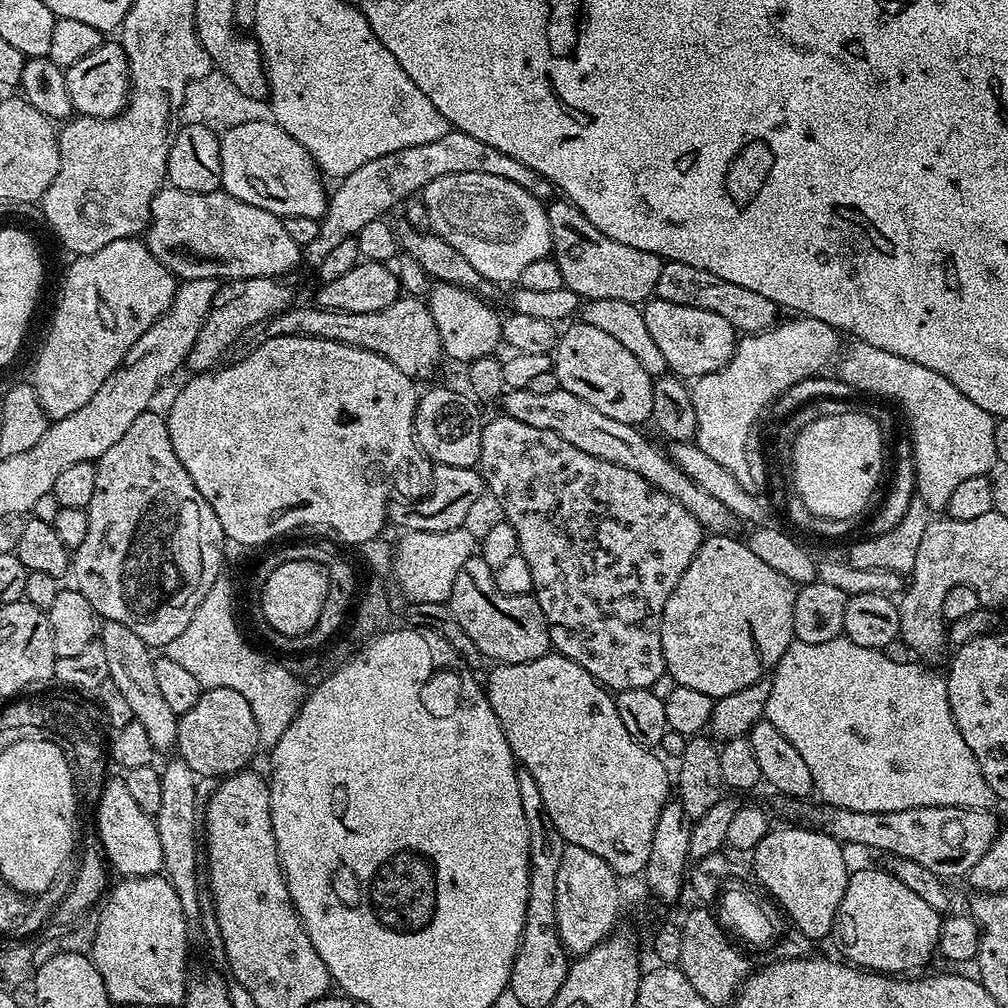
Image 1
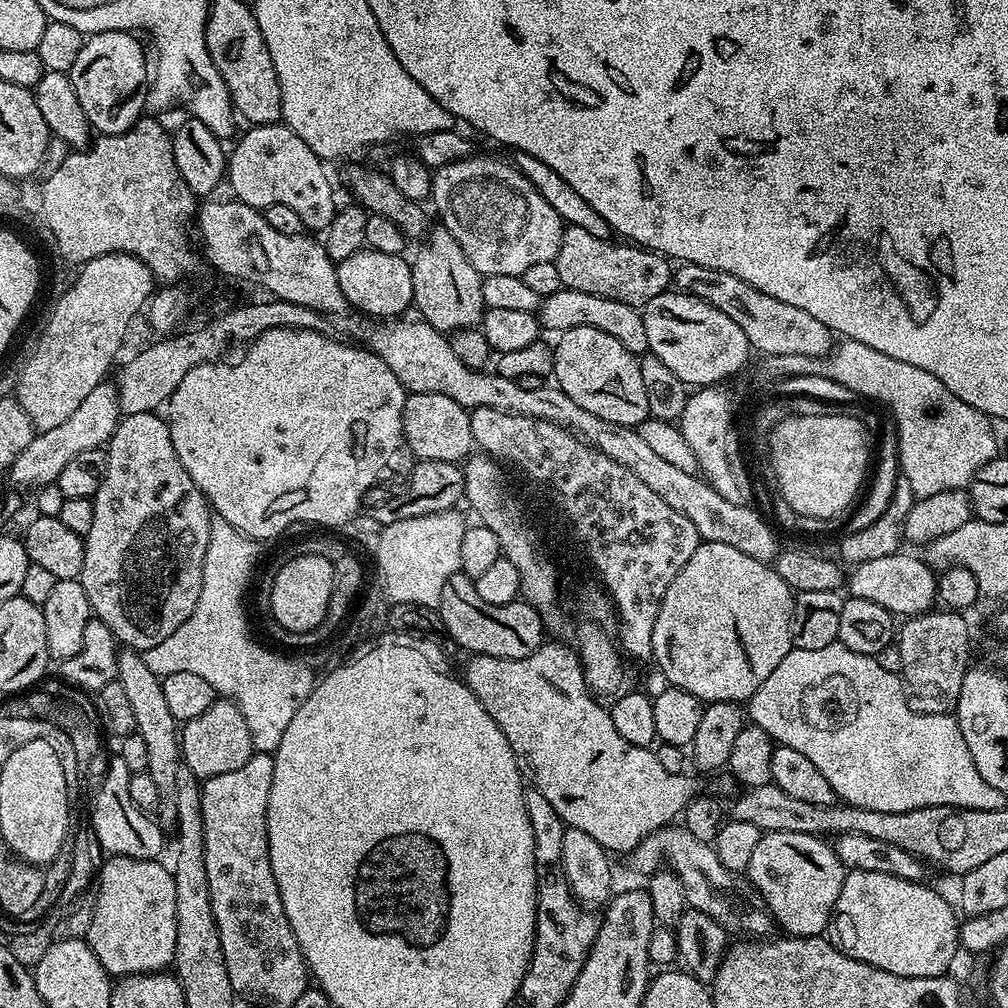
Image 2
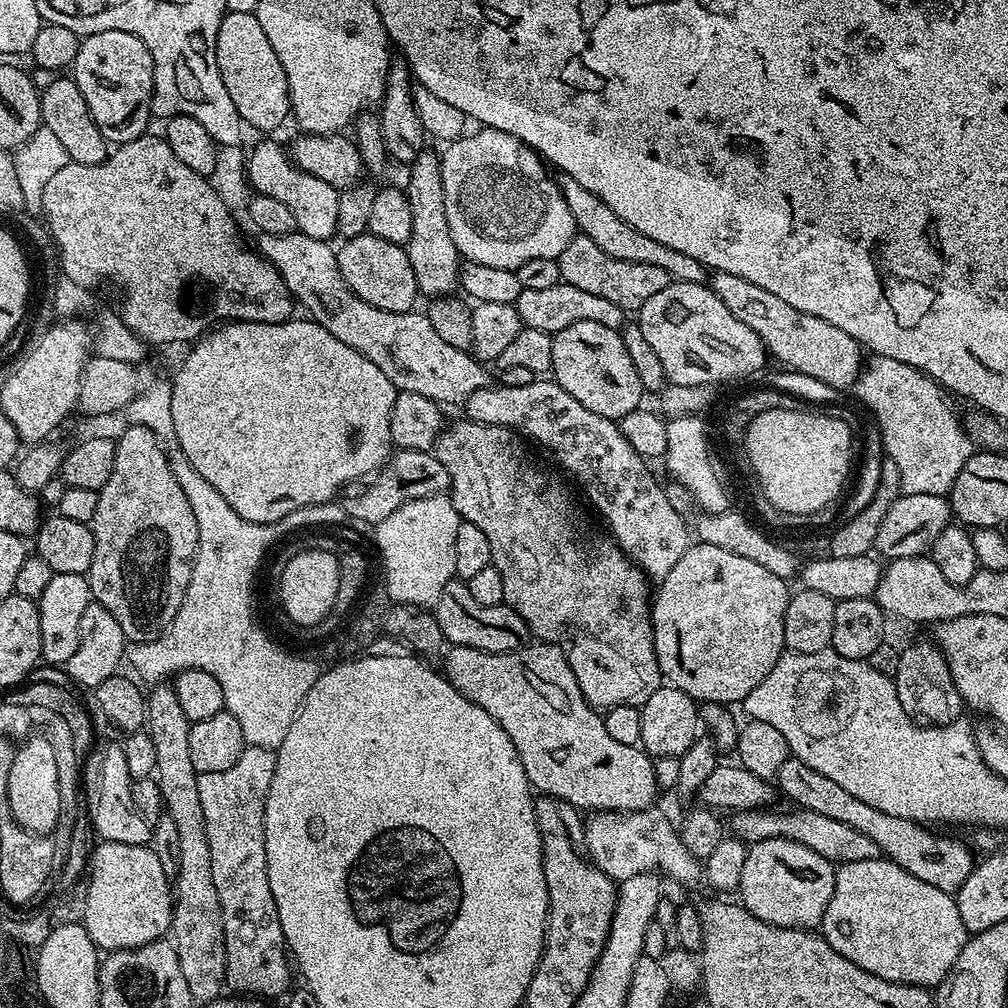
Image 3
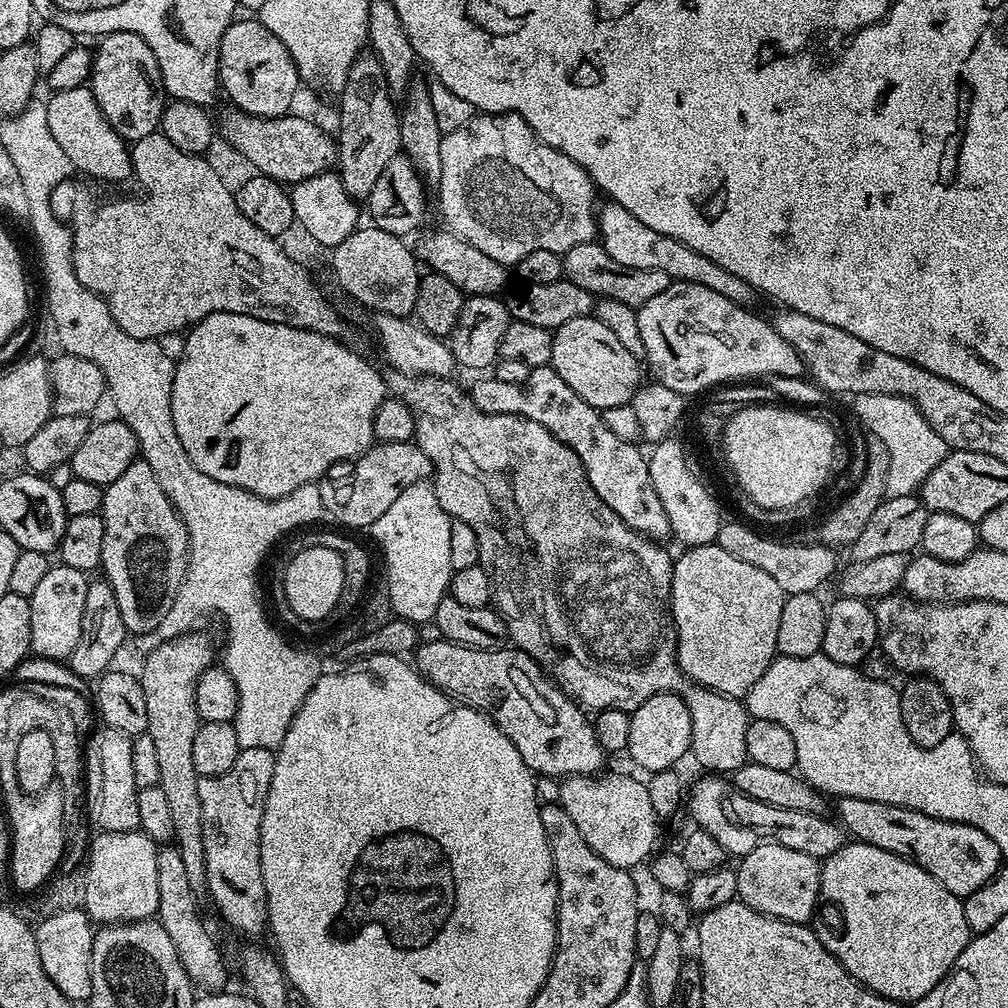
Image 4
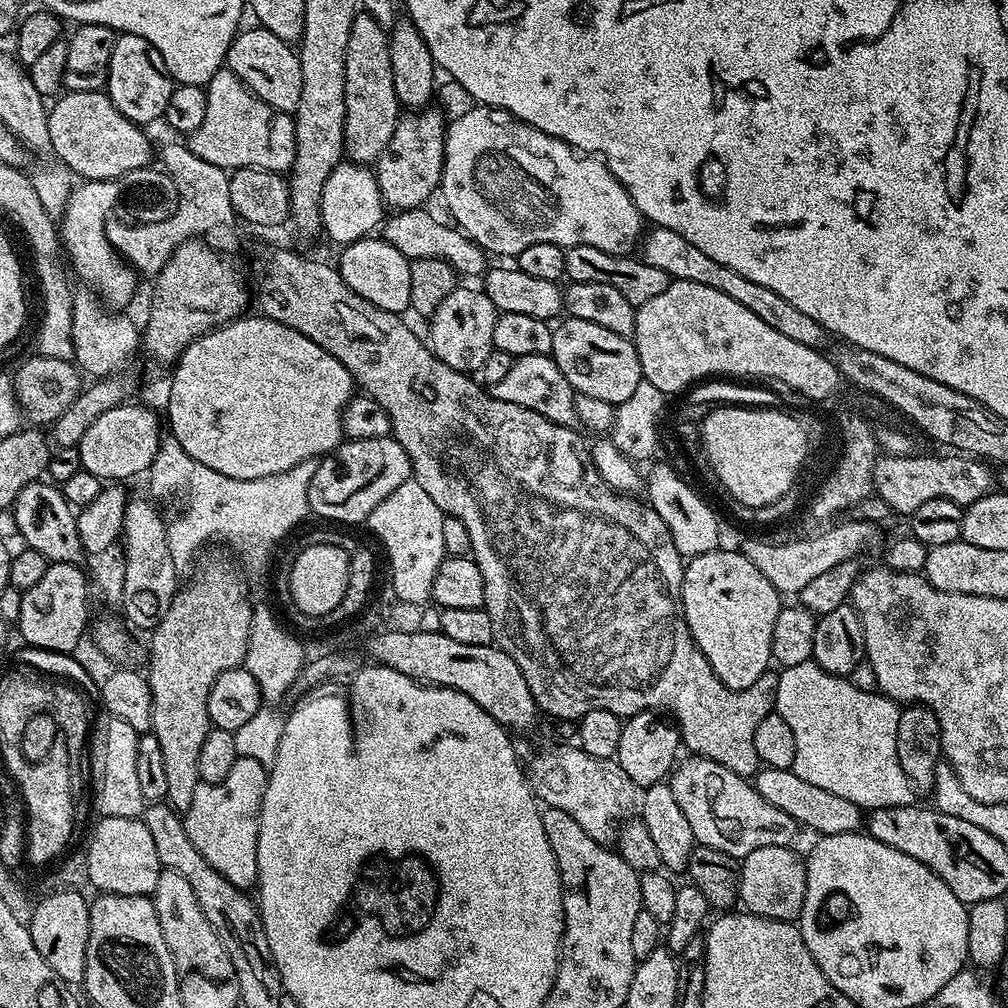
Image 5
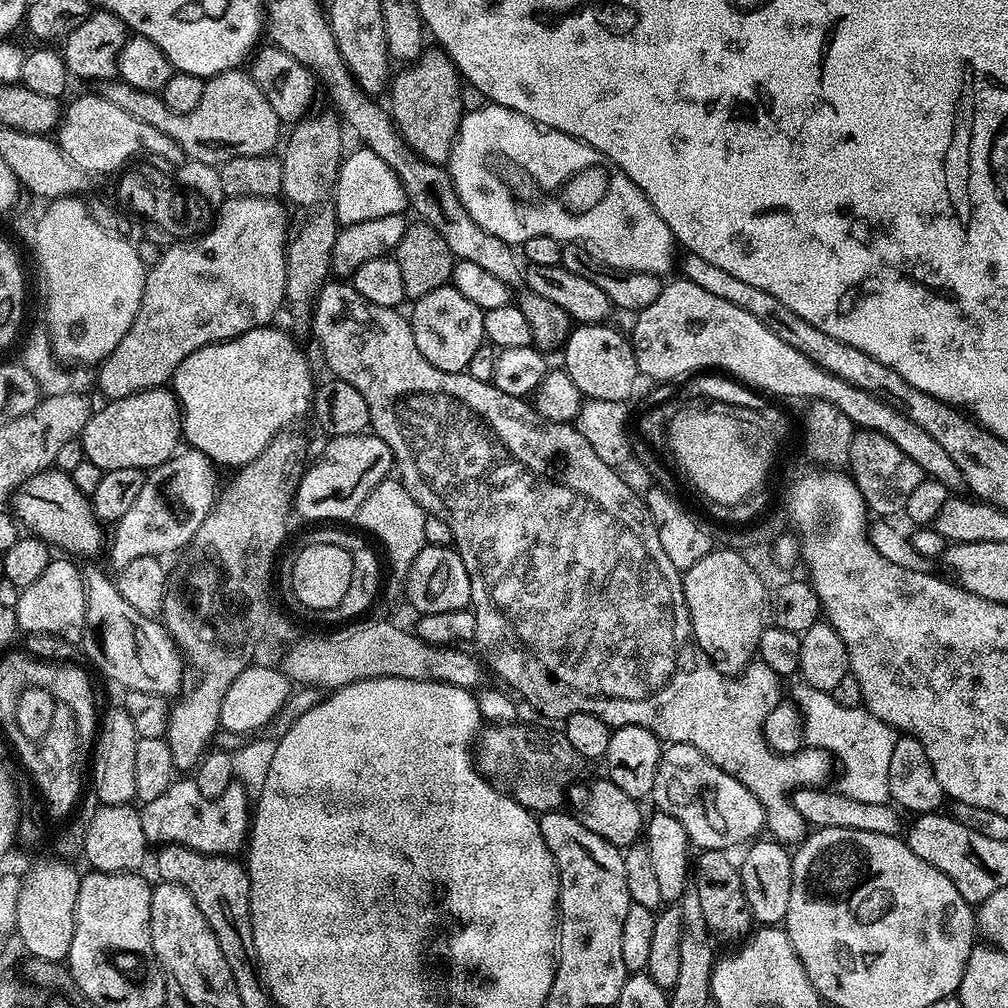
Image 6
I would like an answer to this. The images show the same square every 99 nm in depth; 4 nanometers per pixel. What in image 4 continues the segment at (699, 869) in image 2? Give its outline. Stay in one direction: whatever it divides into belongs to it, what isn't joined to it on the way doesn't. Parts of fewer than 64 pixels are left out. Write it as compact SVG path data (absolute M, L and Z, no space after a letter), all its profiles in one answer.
M600 774L597 776L571 776L567 777L561 784L558 802L574 821L574 826L582 833L586 844L600 858L609 862L612 866L632 870L642 860L647 861L651 857L651 850L658 838L658 826L660 826L647 783L638 781L624 774Z

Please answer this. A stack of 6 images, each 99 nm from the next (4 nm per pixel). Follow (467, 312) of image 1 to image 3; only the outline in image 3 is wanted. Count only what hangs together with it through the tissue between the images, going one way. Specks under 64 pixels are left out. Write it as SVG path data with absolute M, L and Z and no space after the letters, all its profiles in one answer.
M430 150L418 153L410 165L412 177L406 183L410 202L410 238L406 251L410 266L414 266L416 287L421 297L451 296L460 282L462 257L454 246L454 234L450 234L450 222L446 222L446 190L442 190L440 156Z

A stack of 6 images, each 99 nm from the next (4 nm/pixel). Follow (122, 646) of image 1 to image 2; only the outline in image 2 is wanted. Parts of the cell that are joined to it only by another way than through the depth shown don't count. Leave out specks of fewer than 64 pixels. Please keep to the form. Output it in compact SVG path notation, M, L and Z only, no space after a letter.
M124 650L118 655L118 670L116 679L120 681L122 690L126 690L126 698L130 707L134 710L135 732L146 742L146 766L151 780L154 781L158 790L158 810L155 819L161 828L172 830L176 827L176 782L178 770L182 767L180 755L180 732L178 721L174 714L170 714L170 705L162 694L160 685L161 677L158 677L146 666L143 655L135 650Z

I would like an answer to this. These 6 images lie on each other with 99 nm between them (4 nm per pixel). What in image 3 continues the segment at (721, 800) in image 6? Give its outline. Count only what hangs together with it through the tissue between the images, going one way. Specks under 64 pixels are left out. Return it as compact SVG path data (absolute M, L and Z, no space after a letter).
M796 808L792 812L784 812L781 816L771 816L768 810L735 813L730 820L730 832L737 840L743 840L751 846L758 842L766 842L774 838L782 838L790 842L798 842L802 846L814 850L814 854L822 854L833 866L859 860L879 860L882 853L877 843L868 835L837 822L834 818L826 818L822 814L814 814L814 810Z

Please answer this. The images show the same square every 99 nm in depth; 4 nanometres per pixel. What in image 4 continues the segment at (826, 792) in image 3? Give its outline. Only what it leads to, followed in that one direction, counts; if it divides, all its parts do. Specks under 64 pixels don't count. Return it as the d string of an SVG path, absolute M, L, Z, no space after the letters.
M839 797L835 801L835 819L853 841L890 850L914 861L926 874L938 878L950 894L966 898L994 878L1002 867L1002 857L994 838L982 834L974 826L934 818L931 812L919 812L886 802L870 802L866 798Z

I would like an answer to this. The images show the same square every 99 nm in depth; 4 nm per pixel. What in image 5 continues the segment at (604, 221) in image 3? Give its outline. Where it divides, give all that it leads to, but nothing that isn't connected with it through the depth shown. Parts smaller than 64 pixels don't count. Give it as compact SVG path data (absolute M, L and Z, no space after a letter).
M649 227L642 240L642 259L650 266L658 266L658 270L666 270L666 274L672 280L685 280L698 282L702 286L714 286L714 290L719 290L721 294L734 298L734 302L746 306L746 310L754 310L754 314L758 314L758 318L762 318L766 326L778 330L778 334L786 334L786 338L791 338L793 342L802 342L802 346L811 348L823 349L825 347L824 327L814 322L814 318L809 318L807 314L802 314L802 310L790 306L790 302L774 294L774 290L766 290L766 286L758 286L758 282L750 282L742 278L742 274L729 270L719 262L714 262L714 258L709 258L704 251L695 248L691 242L686 242L686 238L682 238L682 234L678 234L675 230Z

